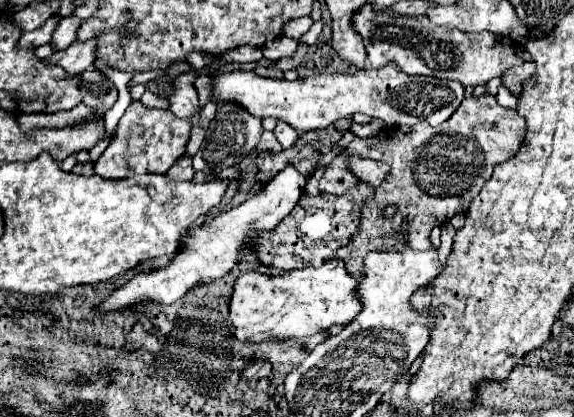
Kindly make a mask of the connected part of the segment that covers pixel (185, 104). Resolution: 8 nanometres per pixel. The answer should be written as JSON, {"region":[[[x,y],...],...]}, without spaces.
{"region":[[[193,71],[175,77],[173,93],[167,97],[171,103],[171,113],[175,113],[175,117],[193,117],[193,115],[201,113],[193,81],[195,81]]]}

